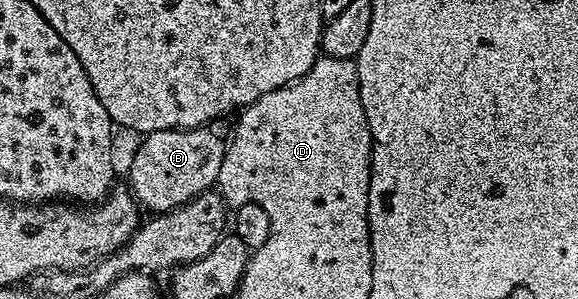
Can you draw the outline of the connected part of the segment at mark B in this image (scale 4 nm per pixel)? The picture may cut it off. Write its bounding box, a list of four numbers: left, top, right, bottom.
[128,125,226,213]

